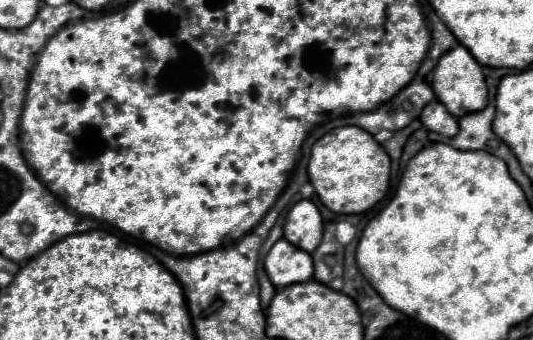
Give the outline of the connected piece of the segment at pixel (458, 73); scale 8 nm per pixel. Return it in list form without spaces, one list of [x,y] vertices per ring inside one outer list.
[[[456,45],[440,57],[440,61],[436,63],[434,73],[432,73],[432,89],[436,93],[436,99],[454,117],[464,117],[468,113],[476,113],[486,107],[488,89],[486,89],[486,81],[482,75],[482,67],[468,53],[468,49],[464,49],[464,45]]]

